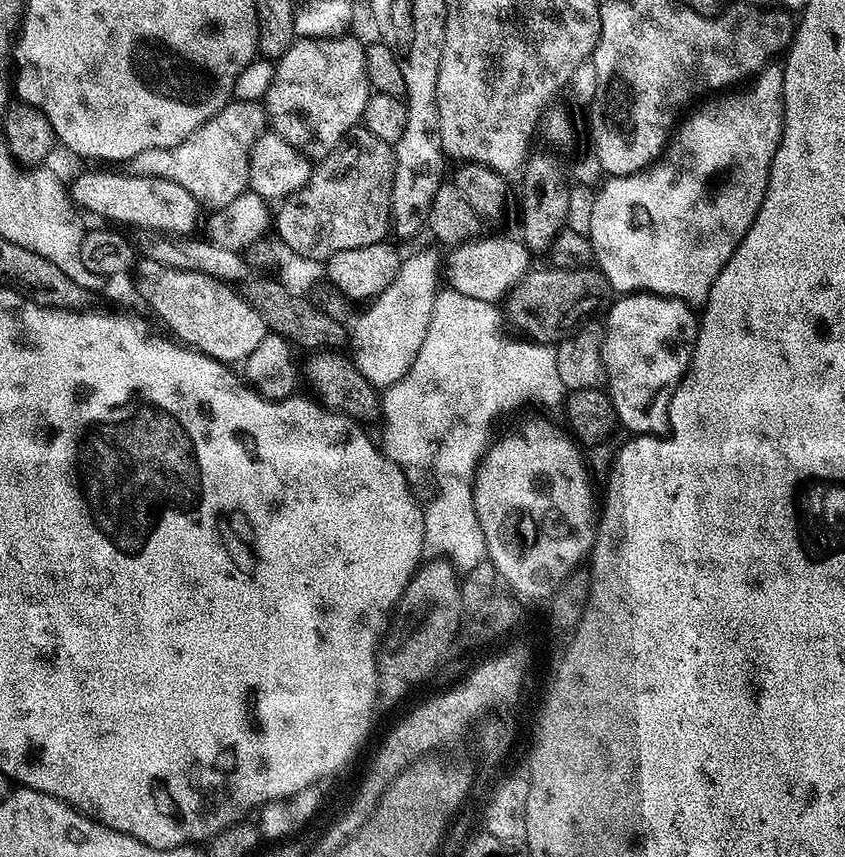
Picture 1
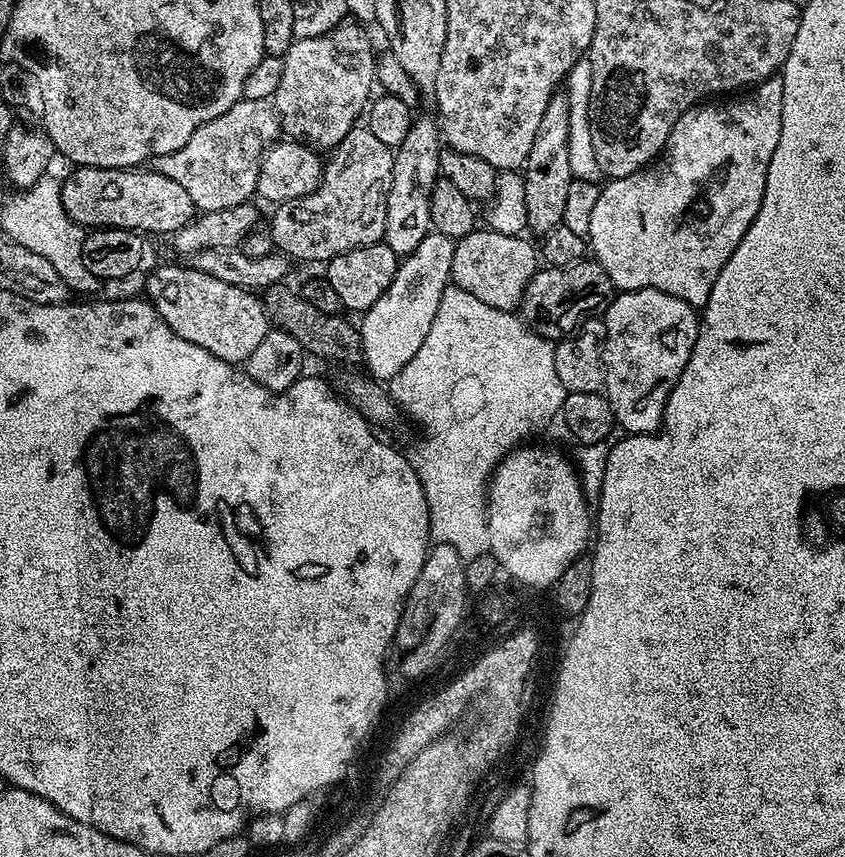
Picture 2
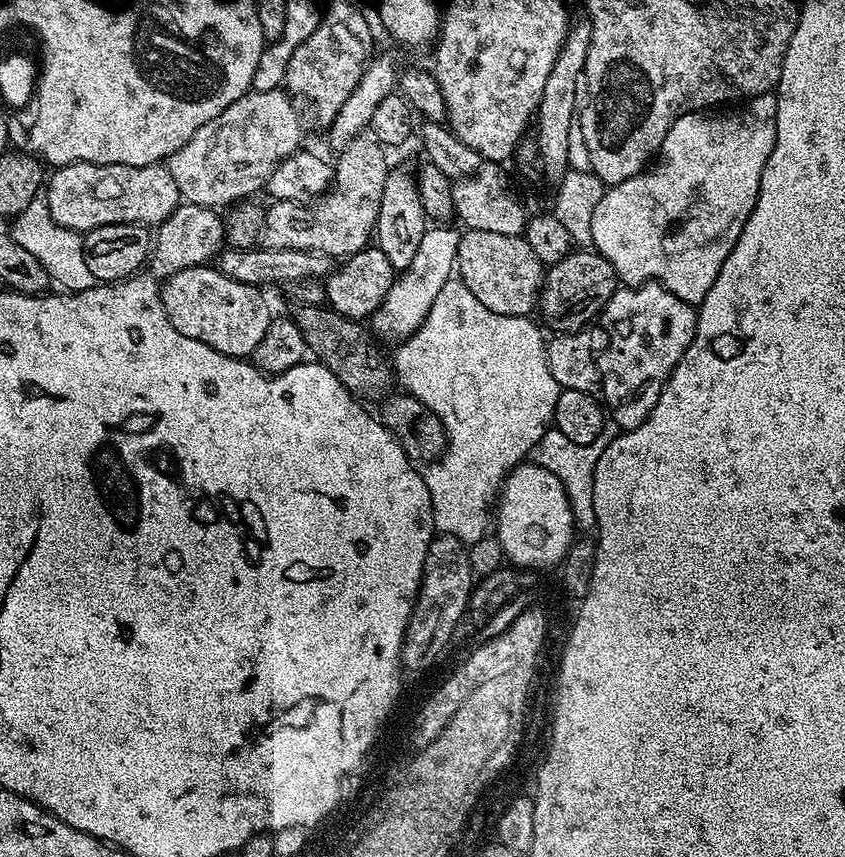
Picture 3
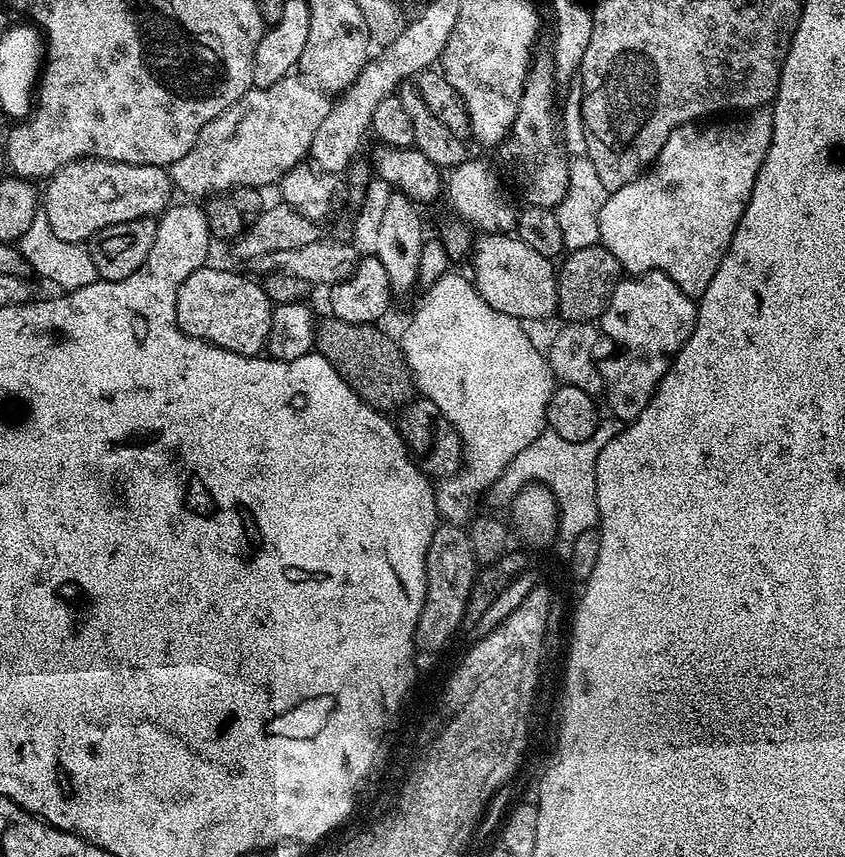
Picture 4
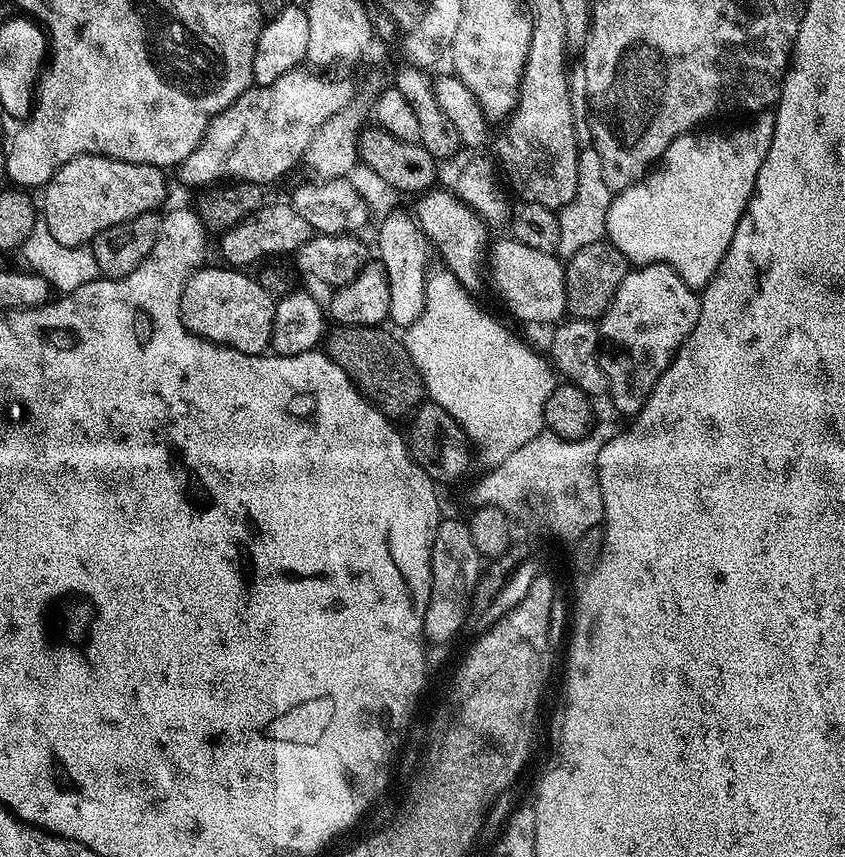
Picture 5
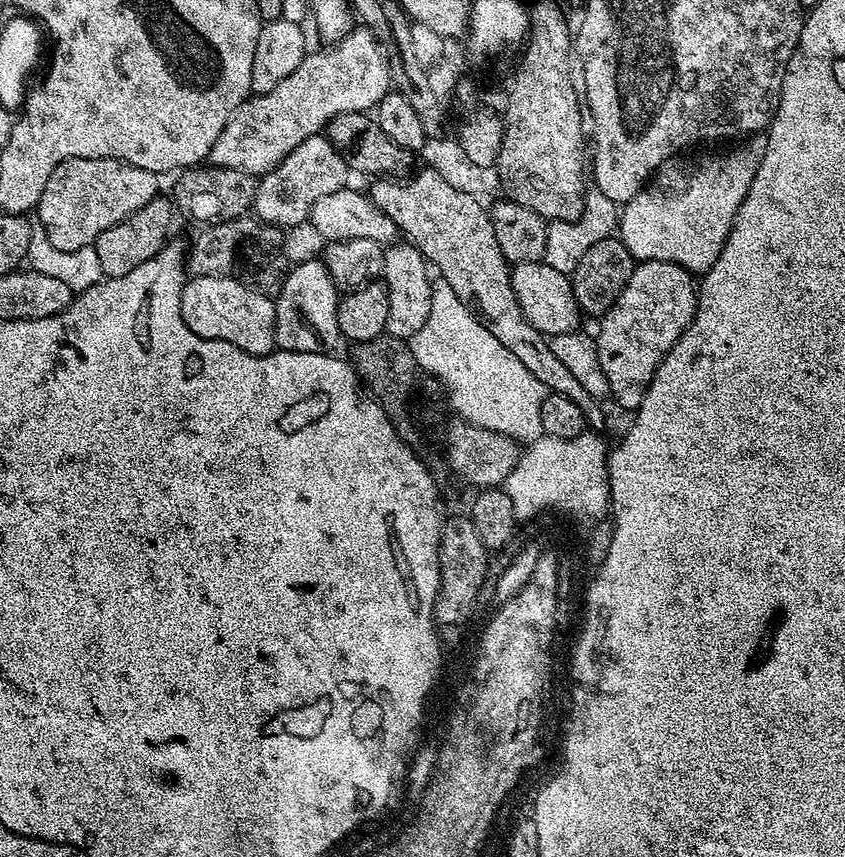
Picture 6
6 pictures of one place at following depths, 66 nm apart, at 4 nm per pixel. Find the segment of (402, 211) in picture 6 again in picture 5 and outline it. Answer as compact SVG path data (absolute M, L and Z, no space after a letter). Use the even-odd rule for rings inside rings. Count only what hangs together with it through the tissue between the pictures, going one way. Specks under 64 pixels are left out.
M428 190L419 197L414 211L414 219L429 245L444 259L443 267L454 274L461 288L469 294L476 291L486 282L486 269L490 264L489 225L470 205L459 199L455 191Z

